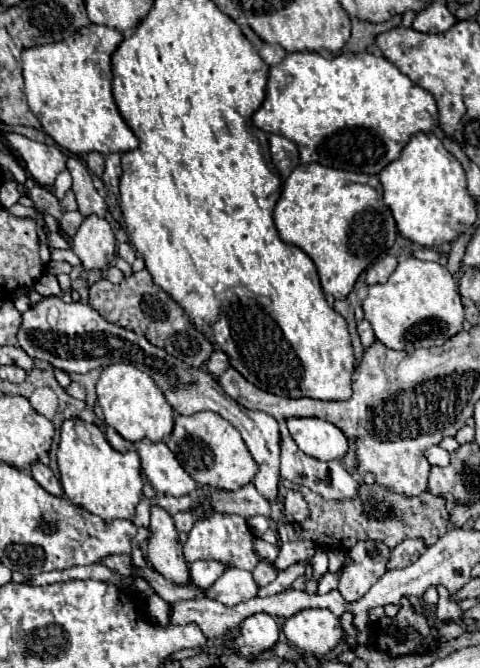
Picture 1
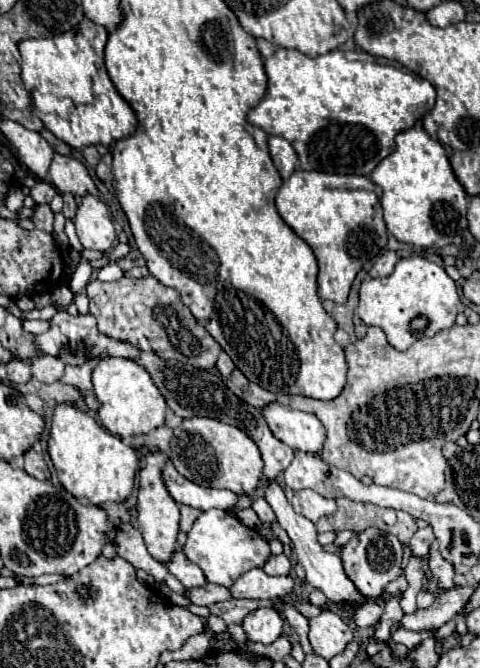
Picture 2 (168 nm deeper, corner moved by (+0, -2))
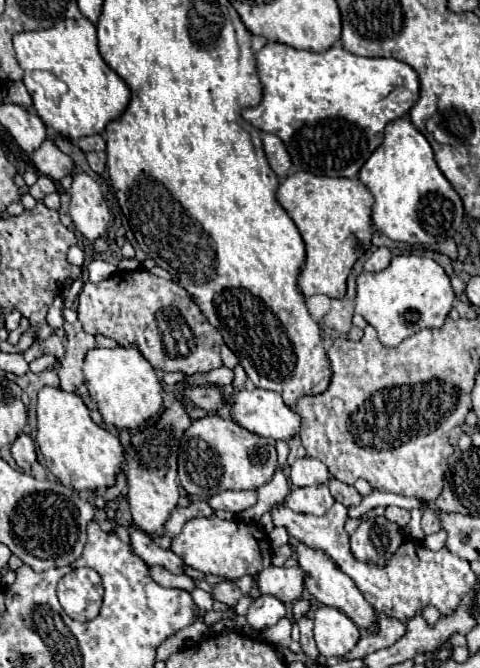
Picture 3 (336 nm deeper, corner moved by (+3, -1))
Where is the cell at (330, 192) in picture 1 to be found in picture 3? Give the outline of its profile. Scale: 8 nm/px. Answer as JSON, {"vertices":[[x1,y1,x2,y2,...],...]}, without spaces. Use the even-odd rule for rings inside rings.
{"vertices":[[295,173,281,181,277,201,297,225,305,243,305,261,297,279,303,297,323,293,339,299,345,295,345,281,353,263,371,247,371,205,373,195,359,179,317,177]]}

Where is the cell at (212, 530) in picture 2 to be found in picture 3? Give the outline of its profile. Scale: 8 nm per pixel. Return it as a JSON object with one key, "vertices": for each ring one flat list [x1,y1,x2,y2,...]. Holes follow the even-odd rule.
{"vertices":[[195,517,187,521,183,531,173,537,171,551,193,569,229,579,239,579,243,575,255,577,259,571,271,565,271,543,263,529,245,521,225,521,219,517]]}

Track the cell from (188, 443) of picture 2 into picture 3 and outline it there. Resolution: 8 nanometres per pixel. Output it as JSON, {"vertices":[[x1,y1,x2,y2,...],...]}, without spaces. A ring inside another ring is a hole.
{"vertices":[[219,415,203,417,183,433,179,449,179,483,195,499,209,499,227,489,259,489,273,479,275,471,275,443,239,427,231,419]]}

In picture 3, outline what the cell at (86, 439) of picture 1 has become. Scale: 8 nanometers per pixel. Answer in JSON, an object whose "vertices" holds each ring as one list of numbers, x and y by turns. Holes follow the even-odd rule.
{"vertices":[[43,387,37,399,37,435,35,441,43,453,47,469,71,489,99,491,115,483,123,461,123,447,115,435,93,423,81,395,59,387]]}

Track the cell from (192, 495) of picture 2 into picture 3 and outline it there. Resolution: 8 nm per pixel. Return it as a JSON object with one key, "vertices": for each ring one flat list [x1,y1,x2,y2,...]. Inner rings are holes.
{"vertices":[[223,491,215,497,209,499,209,505,219,511,233,511,233,513,239,513,239,511,245,511,249,507,253,507,257,503,257,493,255,491]]}

